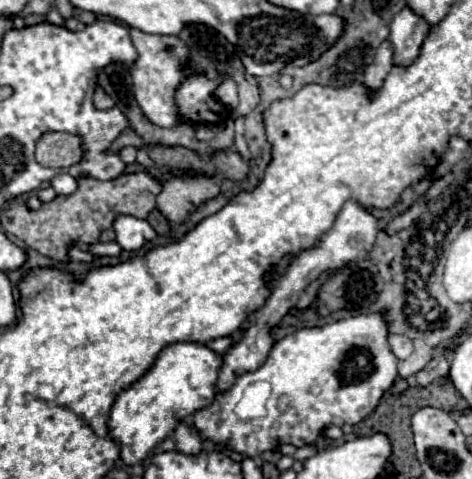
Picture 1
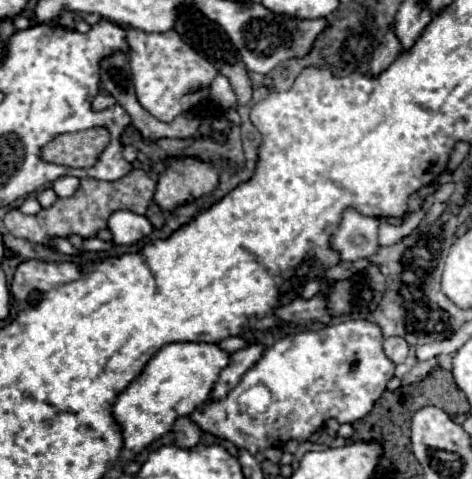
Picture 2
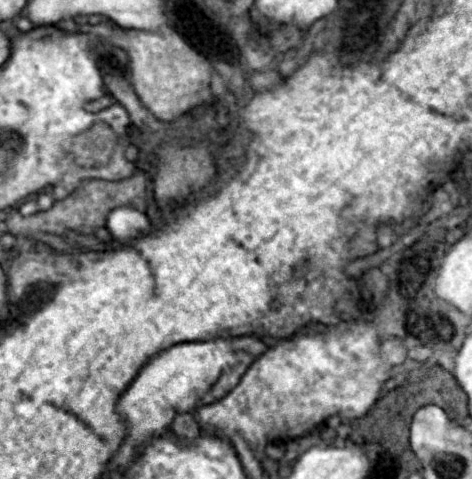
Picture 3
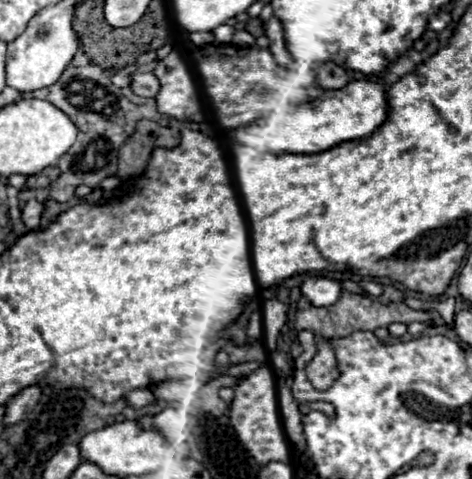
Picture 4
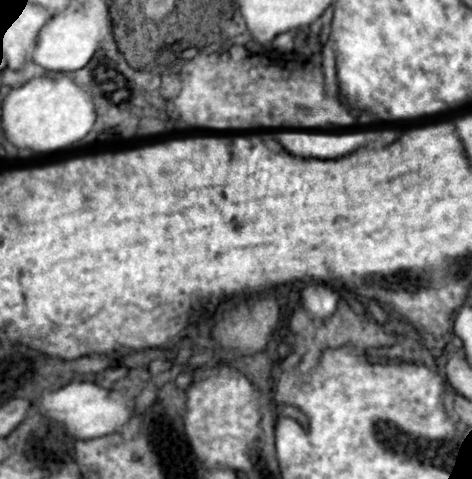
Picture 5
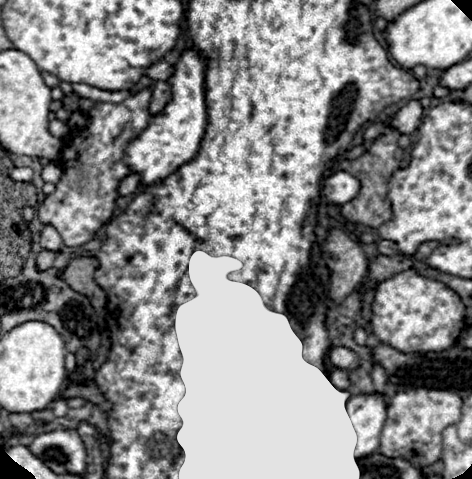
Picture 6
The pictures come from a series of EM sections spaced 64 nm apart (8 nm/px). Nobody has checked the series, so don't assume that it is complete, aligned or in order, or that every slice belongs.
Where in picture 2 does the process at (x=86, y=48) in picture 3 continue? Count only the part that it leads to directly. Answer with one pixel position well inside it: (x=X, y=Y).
(x=50, y=74)

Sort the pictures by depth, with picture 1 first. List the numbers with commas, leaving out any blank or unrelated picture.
1, 2, 3, 4, 5, 6

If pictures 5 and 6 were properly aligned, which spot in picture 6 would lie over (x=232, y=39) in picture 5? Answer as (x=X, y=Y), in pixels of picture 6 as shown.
(x=33, y=172)

